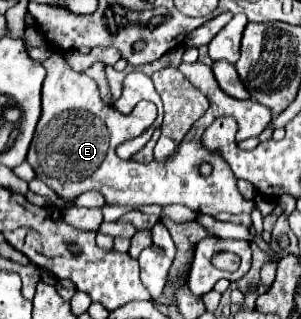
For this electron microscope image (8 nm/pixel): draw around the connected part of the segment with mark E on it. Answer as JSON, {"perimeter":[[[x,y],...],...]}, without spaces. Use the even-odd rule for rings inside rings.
{"perimeter":[[[52,53],[42,65],[46,69],[46,79],[42,85],[42,117],[30,143],[26,161],[36,171],[36,177],[40,177],[52,191],[56,191],[58,197],[64,199],[66,207],[72,207],[78,195],[96,189],[106,197],[108,205],[138,207],[150,203],[180,203],[190,207],[198,215],[218,215],[222,211],[252,213],[254,201],[246,201],[240,195],[236,187],[236,177],[228,169],[226,161],[220,161],[220,157],[200,147],[200,135],[216,117],[232,115],[240,127],[236,142],[240,143],[248,137],[258,137],[272,119],[272,111],[268,107],[252,99],[238,101],[226,95],[216,83],[210,67],[198,65],[198,61],[190,65],[182,63],[178,69],[196,89],[200,89],[208,97],[210,109],[192,125],[192,129],[186,133],[186,137],[180,141],[178,149],[170,157],[166,157],[164,161],[150,161],[150,165],[142,165],[136,161],[118,159],[114,153],[118,143],[108,141],[108,133],[124,133],[128,125],[140,125],[140,119],[144,119],[144,103],[140,101],[134,107],[134,113],[122,115],[112,105],[106,105],[98,95],[96,83],[84,73],[72,71],[72,67],[62,55]],[[202,163],[212,165],[210,175],[200,173]]]}

